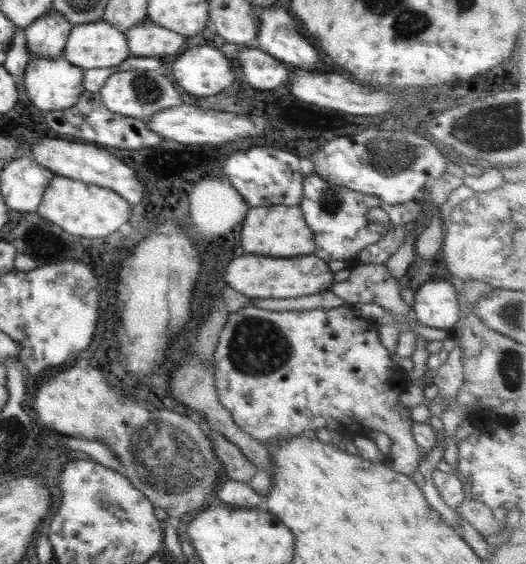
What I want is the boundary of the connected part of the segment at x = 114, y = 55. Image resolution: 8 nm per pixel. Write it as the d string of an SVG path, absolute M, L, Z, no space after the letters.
M102 20L73 25L61 57L86 70L118 66L130 55L125 34Z

